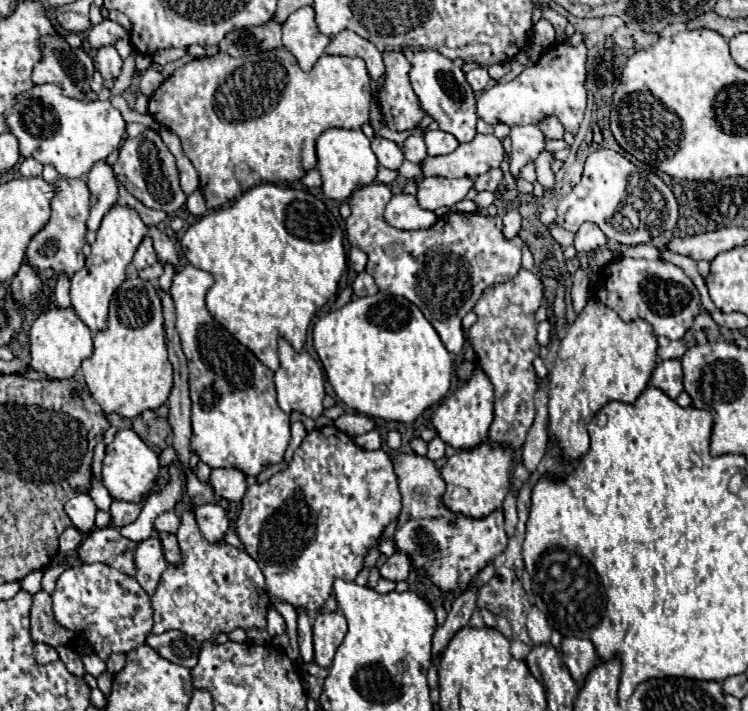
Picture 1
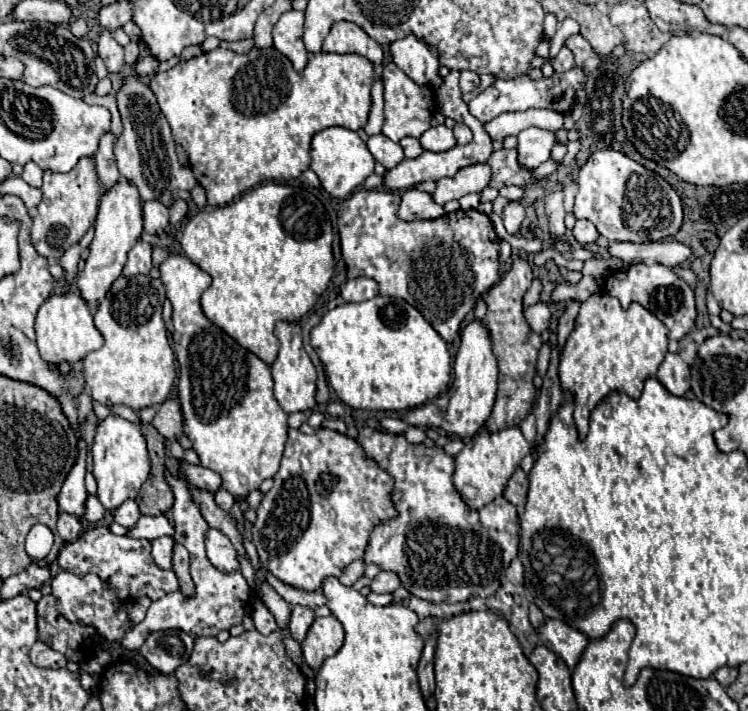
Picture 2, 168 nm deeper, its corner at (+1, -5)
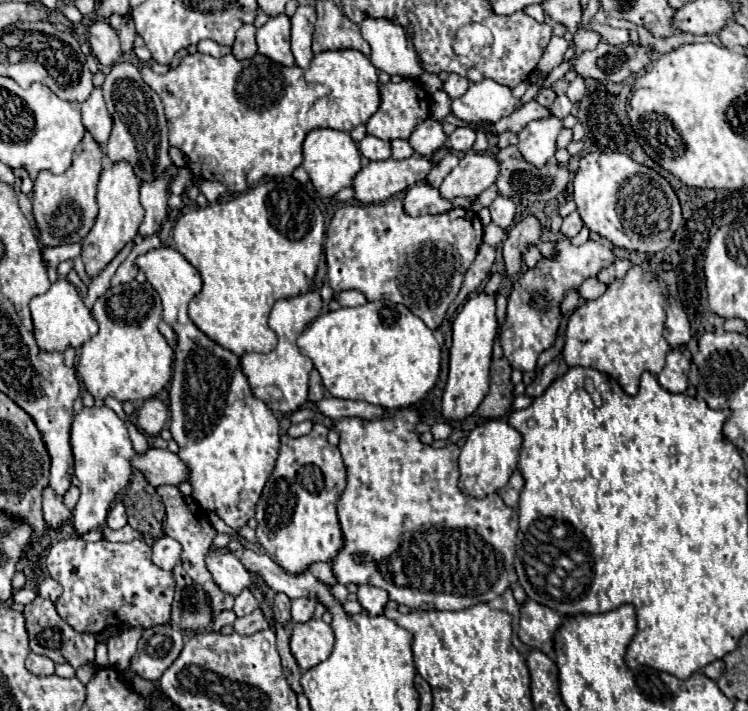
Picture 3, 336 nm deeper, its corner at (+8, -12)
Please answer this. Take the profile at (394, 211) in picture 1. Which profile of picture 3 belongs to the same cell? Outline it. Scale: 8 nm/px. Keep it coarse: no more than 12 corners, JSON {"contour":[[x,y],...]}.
{"contour":[[414,184],[404,196],[410,216],[440,214],[452,208],[438,188]]}

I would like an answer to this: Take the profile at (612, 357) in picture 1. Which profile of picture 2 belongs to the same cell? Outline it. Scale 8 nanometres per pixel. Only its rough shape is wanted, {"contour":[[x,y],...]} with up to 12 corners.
{"contour":[[595,293],[561,351],[559,385],[589,413],[615,391],[637,399],[667,327],[641,305]]}

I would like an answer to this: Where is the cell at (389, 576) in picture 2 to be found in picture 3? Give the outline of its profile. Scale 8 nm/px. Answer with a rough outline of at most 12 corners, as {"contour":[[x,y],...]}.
{"contour":[[358,586],[360,606],[378,616],[388,594],[376,586]]}

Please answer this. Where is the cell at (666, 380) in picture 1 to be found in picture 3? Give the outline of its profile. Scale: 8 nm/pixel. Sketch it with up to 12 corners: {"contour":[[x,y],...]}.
{"contour":[[670,350],[658,374],[660,386],[686,392],[691,361]]}

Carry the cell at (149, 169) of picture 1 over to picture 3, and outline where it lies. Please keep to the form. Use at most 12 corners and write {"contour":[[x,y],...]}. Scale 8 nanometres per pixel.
{"contour":[[130,62],[102,90],[112,116],[112,162],[140,182],[168,164],[160,96]]}

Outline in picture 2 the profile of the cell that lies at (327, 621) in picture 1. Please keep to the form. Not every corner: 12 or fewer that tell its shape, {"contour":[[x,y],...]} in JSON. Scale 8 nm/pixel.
{"contour":[[335,615],[317,617],[301,643],[317,671],[341,649],[345,631]]}

